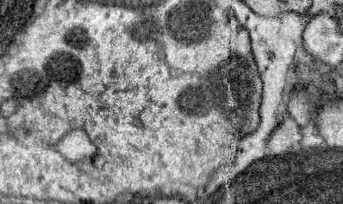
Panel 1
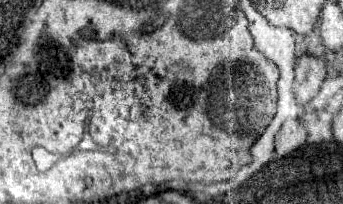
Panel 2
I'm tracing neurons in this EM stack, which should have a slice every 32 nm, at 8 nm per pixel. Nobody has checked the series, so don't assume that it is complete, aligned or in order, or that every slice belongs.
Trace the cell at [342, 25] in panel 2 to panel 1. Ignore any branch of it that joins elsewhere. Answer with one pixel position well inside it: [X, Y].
[323, 39]

